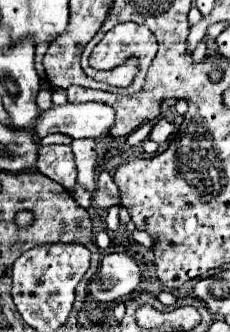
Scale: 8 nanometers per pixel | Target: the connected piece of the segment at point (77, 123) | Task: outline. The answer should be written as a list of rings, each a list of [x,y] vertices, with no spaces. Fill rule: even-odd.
[[[63,104],[53,106],[35,120],[35,136],[45,138],[47,134],[59,132],[77,138],[99,138],[105,136],[115,122],[115,110],[107,104]]]

